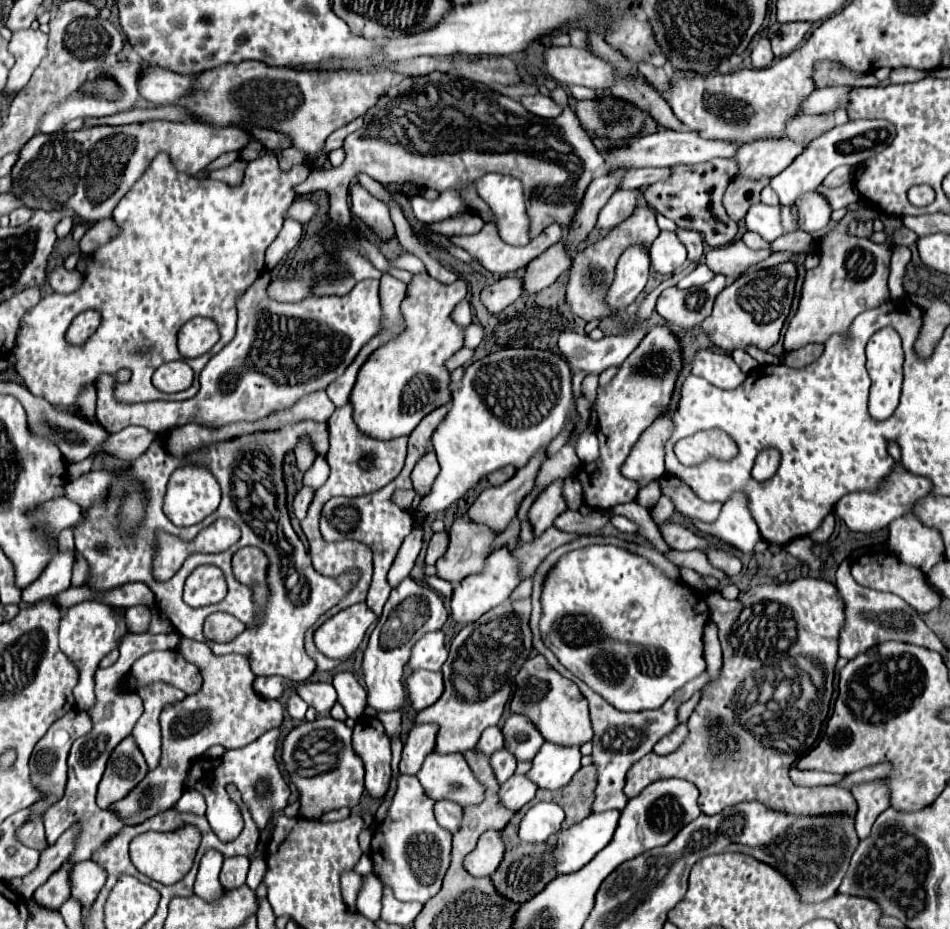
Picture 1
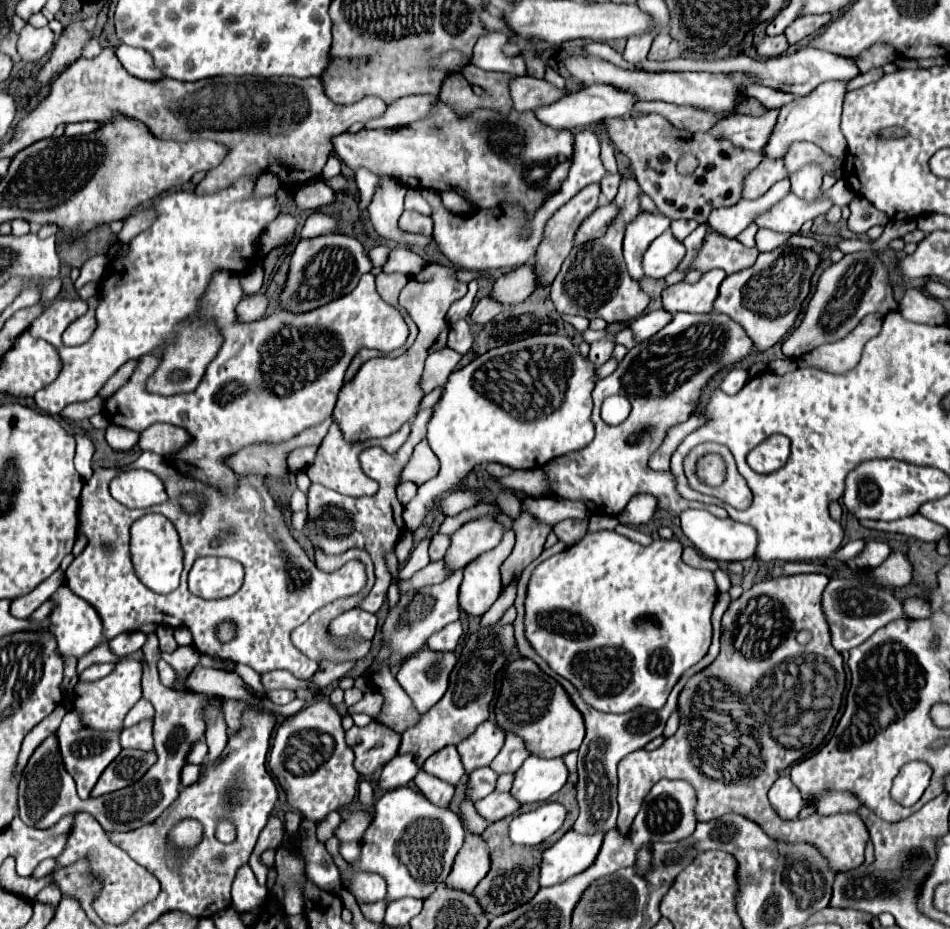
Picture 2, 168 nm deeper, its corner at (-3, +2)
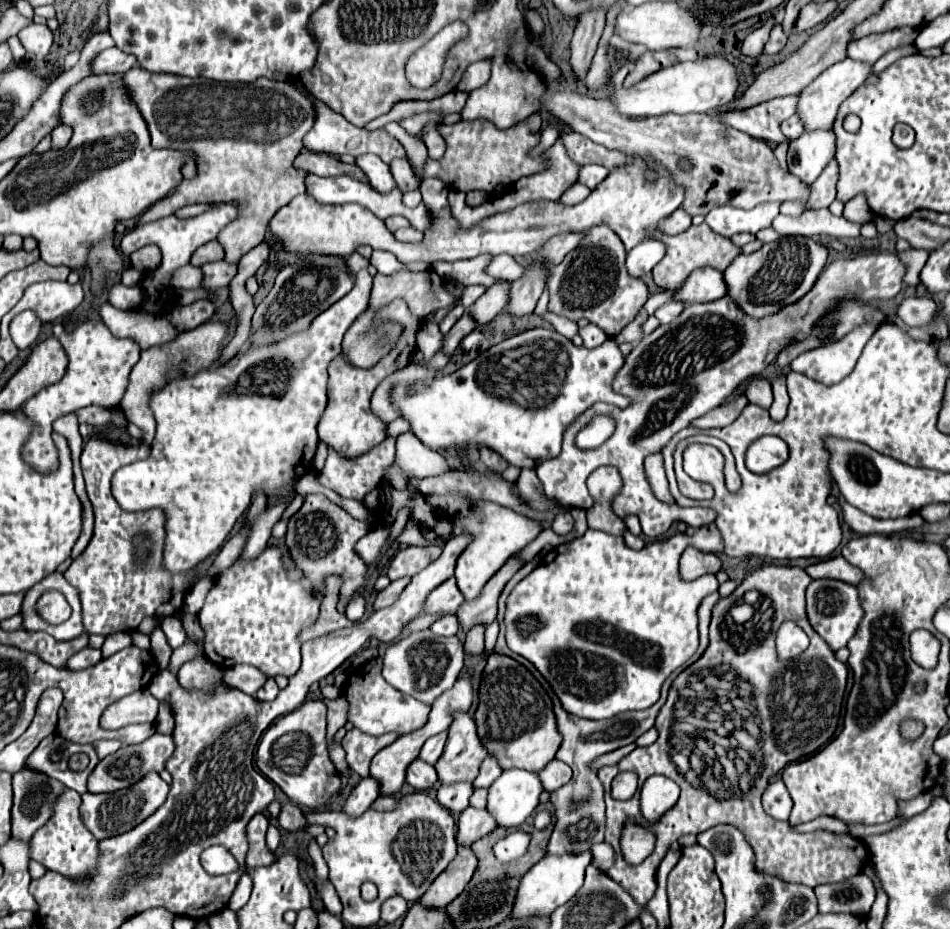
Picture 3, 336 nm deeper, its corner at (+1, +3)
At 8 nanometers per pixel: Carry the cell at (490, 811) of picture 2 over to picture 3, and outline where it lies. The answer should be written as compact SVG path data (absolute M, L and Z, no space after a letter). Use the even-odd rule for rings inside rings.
M466 808L458 818L458 830L456 830L456 842L458 846L472 846L472 842L484 838L496 828L494 818L488 814L488 810L476 810Z

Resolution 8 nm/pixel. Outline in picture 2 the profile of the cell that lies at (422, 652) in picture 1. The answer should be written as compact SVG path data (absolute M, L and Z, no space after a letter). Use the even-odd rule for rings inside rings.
M454 621L450 625L446 625L442 631L434 633L428 641L426 641L426 647L432 647L432 651L454 651L454 647L458 645L458 639L462 635L462 625L460 621Z

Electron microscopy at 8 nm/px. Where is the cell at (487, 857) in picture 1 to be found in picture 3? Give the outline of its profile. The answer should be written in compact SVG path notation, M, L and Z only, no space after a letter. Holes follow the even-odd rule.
M460 846L454 862L432 882L428 892L418 900L424 908L446 908L470 882L476 870L476 856L470 848Z

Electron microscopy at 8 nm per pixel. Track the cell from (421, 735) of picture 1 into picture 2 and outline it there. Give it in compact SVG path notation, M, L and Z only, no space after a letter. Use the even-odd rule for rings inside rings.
M412 753L396 755L390 763L384 765L384 769L380 773L380 787L382 789L394 789L394 787L410 785L418 771L420 771L420 767L416 765Z

